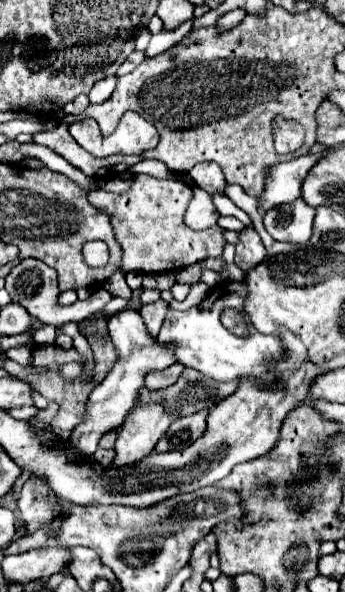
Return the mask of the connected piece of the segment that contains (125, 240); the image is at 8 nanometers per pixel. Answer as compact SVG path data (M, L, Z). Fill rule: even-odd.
M138 175L134 187L126 193L90 191L88 201L92 207L106 213L114 227L114 237L122 247L120 271L160 273L176 271L180 267L194 265L208 257L220 257L226 245L220 227L192 231L184 225L184 211L192 199L192 189L180 179L154 179Z

